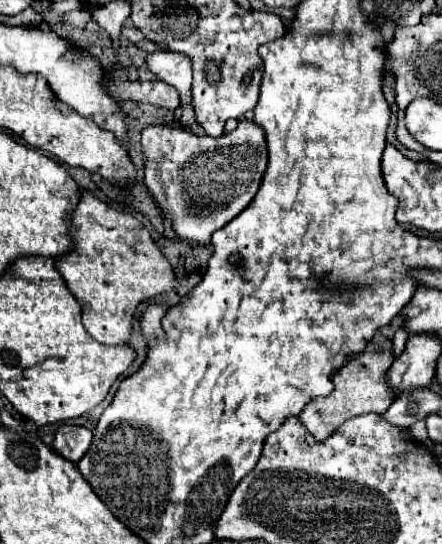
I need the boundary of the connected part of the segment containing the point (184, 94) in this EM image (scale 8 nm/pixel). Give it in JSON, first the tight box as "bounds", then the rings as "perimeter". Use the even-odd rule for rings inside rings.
{"bounds":[144,51,204,135],"perimeter":[[[154,51],[154,53],[146,53],[144,65],[156,79],[160,79],[168,85],[174,85],[178,89],[180,101],[182,101],[180,125],[188,131],[204,135],[204,129],[200,129],[200,125],[196,125],[194,107],[192,107],[192,63],[190,63],[190,59],[184,57],[182,53]]]}

